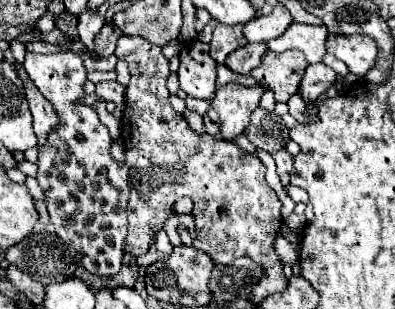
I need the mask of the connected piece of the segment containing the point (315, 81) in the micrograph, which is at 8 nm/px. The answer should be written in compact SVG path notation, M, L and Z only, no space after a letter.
M325 64L307 66L303 80L299 84L299 94L305 102L313 102L319 94L323 94L335 82L335 72Z

